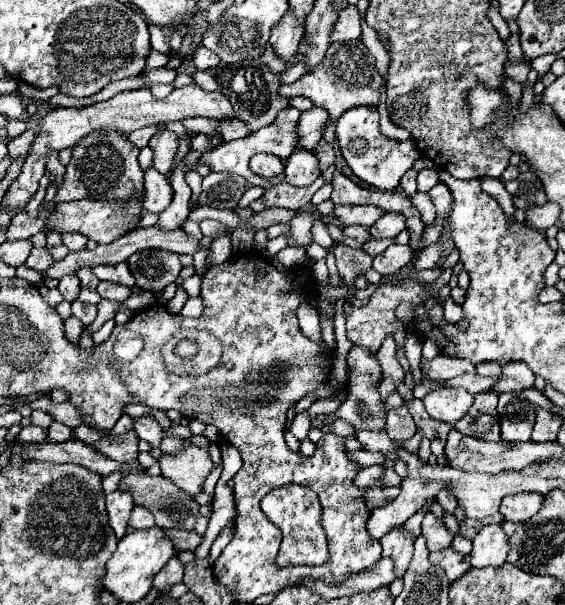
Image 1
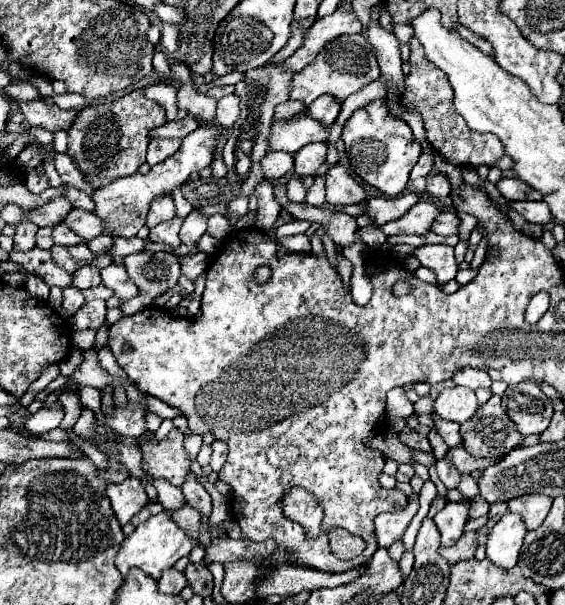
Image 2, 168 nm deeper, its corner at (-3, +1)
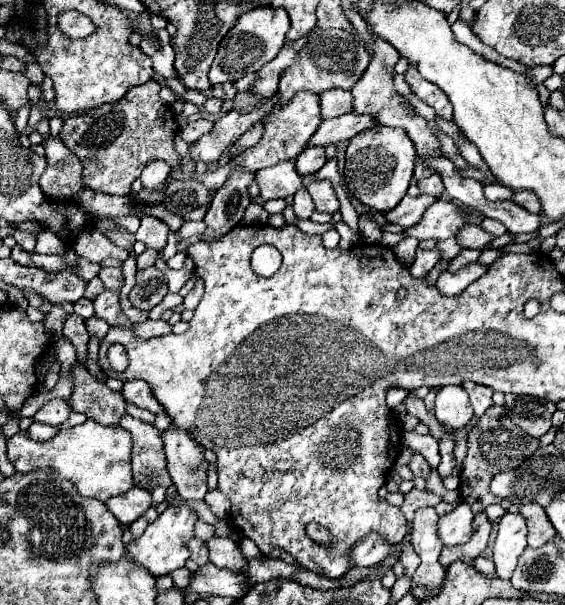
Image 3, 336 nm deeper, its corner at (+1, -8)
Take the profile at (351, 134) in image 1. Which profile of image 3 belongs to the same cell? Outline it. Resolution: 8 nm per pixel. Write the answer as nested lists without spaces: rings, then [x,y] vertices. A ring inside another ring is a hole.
[[[384,125],[372,127],[352,137],[346,149],[346,169],[344,169],[346,187],[368,209],[378,213],[388,213],[406,195],[408,185],[412,181],[414,163],[416,163],[416,151],[406,131]]]

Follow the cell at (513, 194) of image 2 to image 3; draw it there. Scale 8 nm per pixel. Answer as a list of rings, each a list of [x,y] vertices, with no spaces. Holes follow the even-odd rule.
[[[516,191],[512,201],[530,213],[540,213],[540,201],[536,195],[532,195],[532,191]]]

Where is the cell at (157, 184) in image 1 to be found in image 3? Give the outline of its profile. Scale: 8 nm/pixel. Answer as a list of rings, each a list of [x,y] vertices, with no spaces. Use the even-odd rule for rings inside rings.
[[[142,215],[140,217],[140,229],[136,231],[136,241],[142,241],[148,249],[156,249],[158,253],[162,253],[162,249],[166,247],[166,239],[168,239],[168,225],[156,217],[150,215]]]

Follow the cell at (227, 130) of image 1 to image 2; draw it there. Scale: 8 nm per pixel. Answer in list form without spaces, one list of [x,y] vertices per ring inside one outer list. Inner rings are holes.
[[[234,94],[230,96],[224,96],[220,102],[218,102],[218,110],[216,110],[216,124],[224,130],[232,128],[232,124],[236,122],[240,110],[238,110],[238,98]]]

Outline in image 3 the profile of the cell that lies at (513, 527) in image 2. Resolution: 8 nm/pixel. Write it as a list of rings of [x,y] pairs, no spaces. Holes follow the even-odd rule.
[[[506,513],[498,523],[494,563],[500,579],[510,579],[518,555],[526,549],[526,521],[520,513]]]

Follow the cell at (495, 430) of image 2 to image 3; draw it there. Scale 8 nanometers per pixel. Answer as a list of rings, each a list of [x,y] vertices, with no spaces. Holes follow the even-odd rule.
[[[494,405],[480,417],[476,427],[468,433],[468,455],[462,463],[462,477],[460,477],[462,483],[458,487],[460,499],[472,507],[474,515],[478,515],[482,509],[486,509],[492,503],[500,503],[504,509],[508,509],[512,505],[510,501],[504,501],[504,499],[492,495],[488,485],[494,475],[520,467],[522,461],[528,459],[538,449],[538,443],[540,443],[540,439],[526,435],[520,427],[516,427],[508,419],[506,407]]]

